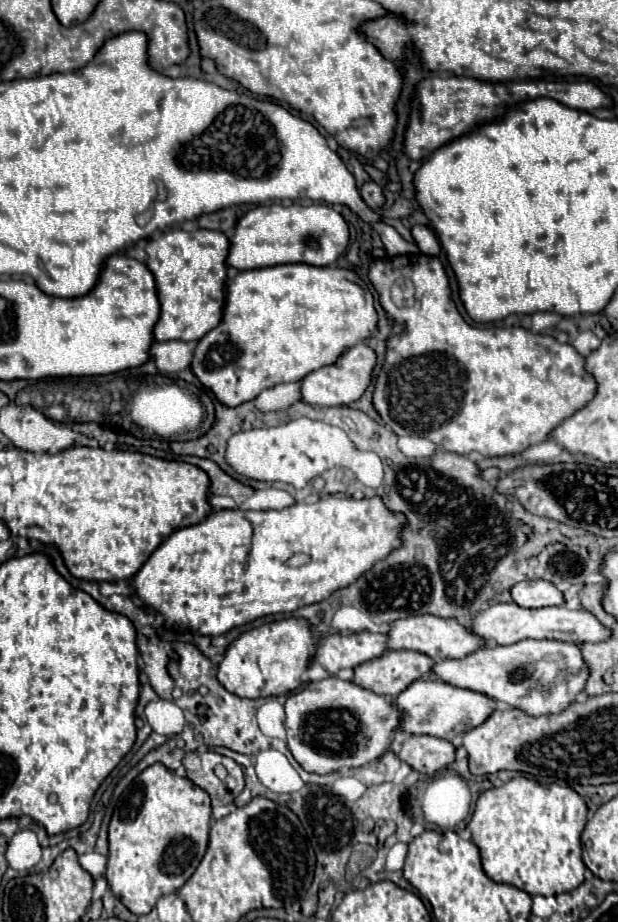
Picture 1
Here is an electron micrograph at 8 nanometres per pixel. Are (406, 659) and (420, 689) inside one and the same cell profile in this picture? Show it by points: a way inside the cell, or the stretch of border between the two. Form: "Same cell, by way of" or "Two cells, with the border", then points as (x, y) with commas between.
Two cells, with the border (394, 699), (397, 698), (397, 696), (401, 694), (401, 692), (404, 692), (413, 682), (415, 682), (415, 680), (435, 678)

